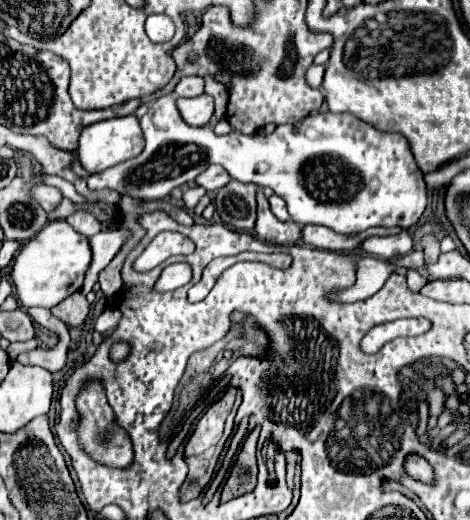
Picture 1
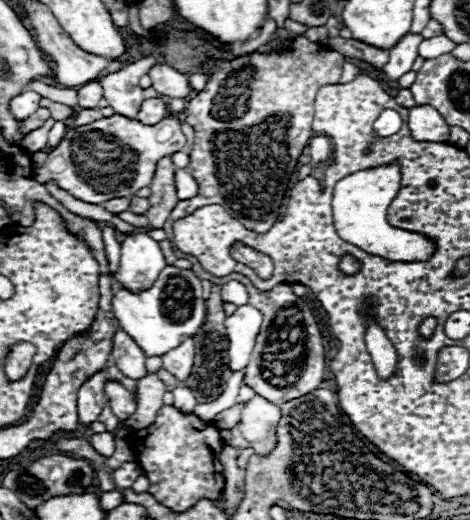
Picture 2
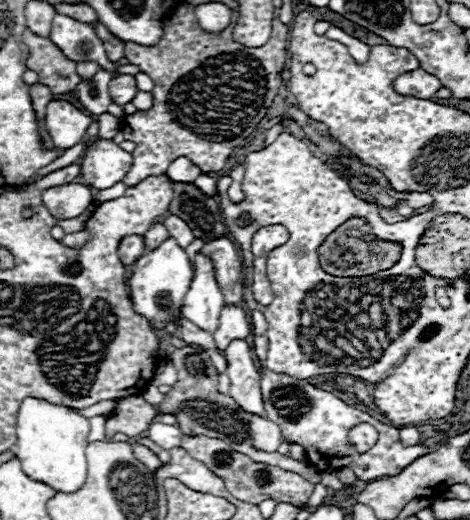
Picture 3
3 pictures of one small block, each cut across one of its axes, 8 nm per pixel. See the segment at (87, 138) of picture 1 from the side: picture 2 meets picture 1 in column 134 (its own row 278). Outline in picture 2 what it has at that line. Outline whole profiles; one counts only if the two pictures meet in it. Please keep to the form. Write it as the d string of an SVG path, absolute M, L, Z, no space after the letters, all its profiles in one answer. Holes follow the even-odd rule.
M132 232L120 244L120 270L118 284L136 292L146 290L166 266L160 244L148 236L148 232Z

